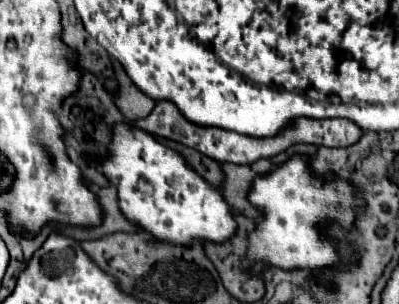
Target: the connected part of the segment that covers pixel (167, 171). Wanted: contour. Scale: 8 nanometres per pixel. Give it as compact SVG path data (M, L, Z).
M121 122L115 126L111 158L107 158L107 162L101 164L101 170L109 178L109 182L115 184L119 190L121 212L129 220L139 224L143 230L153 234L157 240L167 240L171 244L181 244L181 246L189 246L193 240L223 242L237 228L231 206L199 174L195 174L189 166L185 166L185 160L181 158L181 154L159 144L155 138L151 138L151 134L129 126L129 122Z

